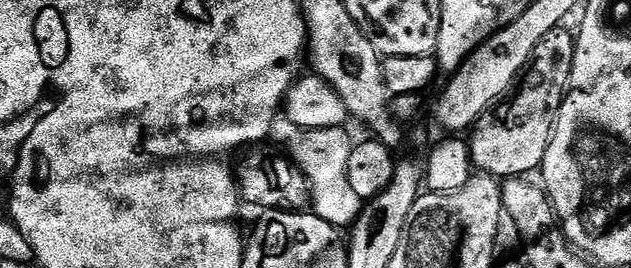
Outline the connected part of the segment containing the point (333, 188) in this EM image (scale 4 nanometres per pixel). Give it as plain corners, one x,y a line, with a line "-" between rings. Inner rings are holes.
286,120
276,121
273,138
289,157
305,172
311,185
310,209
314,217
325,220
337,228
354,226
356,218
363,211
364,199
353,192
346,176
346,164
353,149
353,141
343,126
321,128
320,130
302,130
297,124
-
344,226
344,227
343,227

